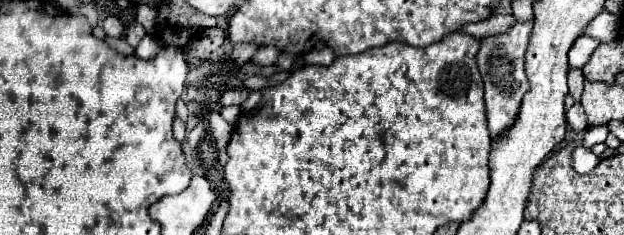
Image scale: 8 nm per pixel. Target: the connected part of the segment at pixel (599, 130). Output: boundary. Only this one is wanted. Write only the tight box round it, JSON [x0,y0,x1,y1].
[582,126,608,148]

